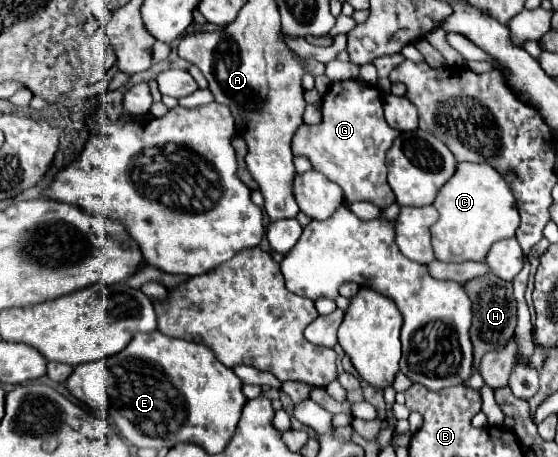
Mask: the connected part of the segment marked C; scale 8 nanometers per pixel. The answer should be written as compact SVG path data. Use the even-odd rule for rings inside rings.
M456 163L454 175L438 191L432 205L440 213L438 221L430 227L434 257L444 263L484 261L492 243L514 237L520 225L514 195L490 165Z

